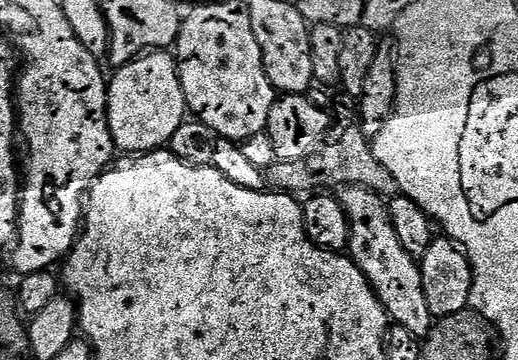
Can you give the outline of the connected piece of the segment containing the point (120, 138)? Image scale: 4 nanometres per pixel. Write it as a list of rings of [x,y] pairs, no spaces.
[[[155,50],[113,74],[108,80],[106,113],[115,149],[122,154],[165,149],[188,116],[177,59],[169,51]]]

